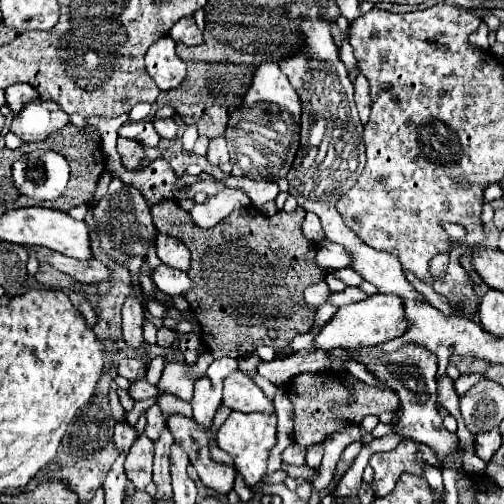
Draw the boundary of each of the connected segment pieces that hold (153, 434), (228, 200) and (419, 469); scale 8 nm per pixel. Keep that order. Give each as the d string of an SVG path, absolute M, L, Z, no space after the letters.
M153 405L151 409L147 409L145 417L147 417L145 435L147 435L149 439L157 439L157 437L159 437L159 433L167 427L167 425L165 425L165 419L163 419L163 415L161 415L161 409L159 409L157 405Z
M223 189L215 197L209 197L205 203L195 203L189 211L195 225L201 229L209 229L217 225L221 219L229 217L231 211L249 207L249 197L241 189Z
M403 441L403 443L399 443L397 449L393 449L389 453L375 453L373 457L370 457L368 463L373 467L373 471L375 471L375 475L373 475L373 491L375 491L375 497L389 495L395 489L395 483L399 481L399 477L403 473L411 473L413 477L423 477L423 465L425 463L441 469L441 461L437 461L437 455L433 453L433 449L429 449L427 445L415 443L415 441Z

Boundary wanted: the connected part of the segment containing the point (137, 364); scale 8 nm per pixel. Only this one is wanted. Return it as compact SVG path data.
M121 359L117 365L117 375L129 379L129 381L137 381L145 377L145 361L141 359Z

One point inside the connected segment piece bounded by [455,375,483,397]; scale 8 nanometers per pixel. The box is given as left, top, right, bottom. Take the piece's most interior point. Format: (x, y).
(464, 382)

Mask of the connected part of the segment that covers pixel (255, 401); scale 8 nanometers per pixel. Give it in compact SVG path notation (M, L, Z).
M235 371L223 379L223 403L241 413L267 411L273 413L273 403L265 397L265 393L241 371Z

